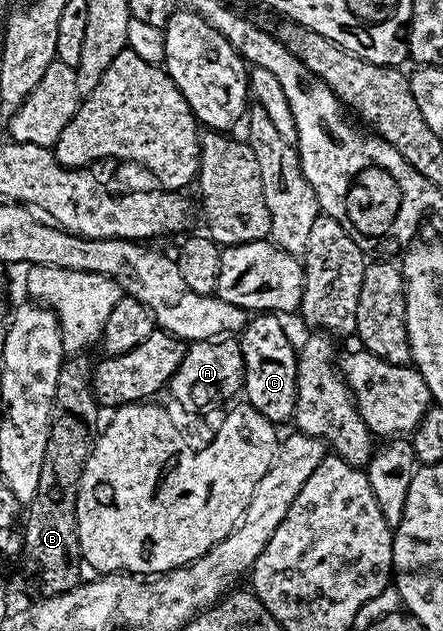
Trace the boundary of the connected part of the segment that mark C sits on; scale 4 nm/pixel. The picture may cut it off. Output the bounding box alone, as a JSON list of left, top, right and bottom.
[238,312,297,423]

